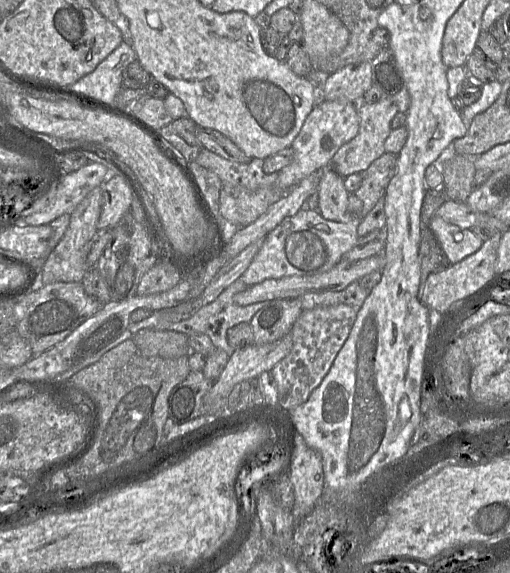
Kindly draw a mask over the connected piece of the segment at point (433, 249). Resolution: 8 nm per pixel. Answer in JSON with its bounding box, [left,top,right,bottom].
[419,225,451,301]

